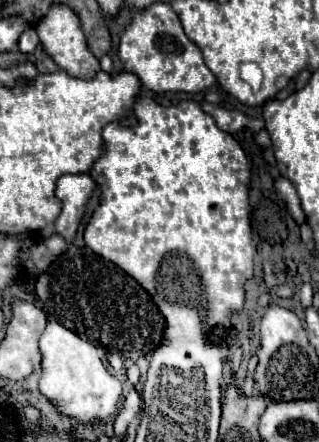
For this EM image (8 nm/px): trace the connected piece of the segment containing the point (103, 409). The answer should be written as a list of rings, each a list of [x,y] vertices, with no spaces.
[[[50,321],[40,335],[42,351],[42,377],[40,391],[58,407],[66,417],[80,423],[106,423],[118,409],[118,399],[122,395],[122,383],[110,375],[102,363],[100,351],[88,341],[80,339],[76,333],[64,325]]]

